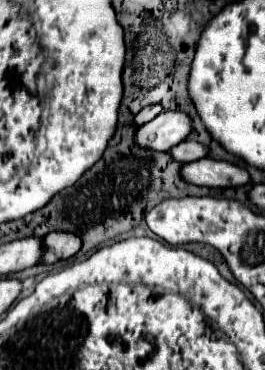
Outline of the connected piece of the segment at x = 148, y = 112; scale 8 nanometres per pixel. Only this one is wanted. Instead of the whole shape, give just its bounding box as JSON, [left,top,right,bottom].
[136,103,164,125]

